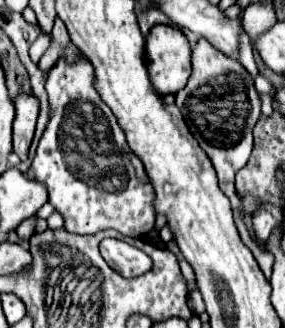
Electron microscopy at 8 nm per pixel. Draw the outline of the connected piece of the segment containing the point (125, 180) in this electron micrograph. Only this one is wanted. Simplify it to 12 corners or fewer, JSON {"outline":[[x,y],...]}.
{"outline":[[48,70],[26,176],[68,232],[154,228],[154,188],[94,70]]}

